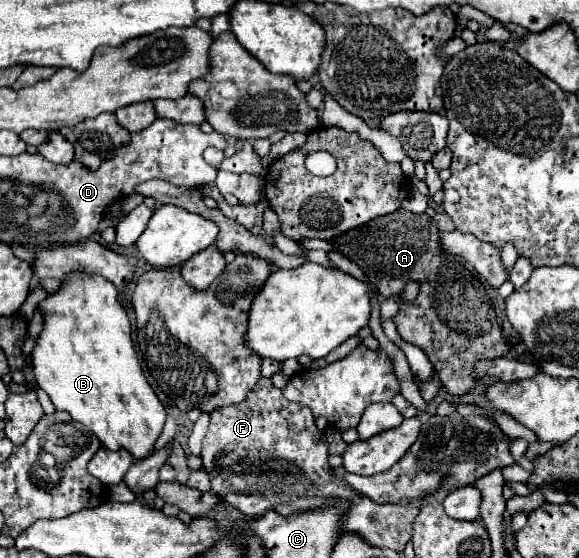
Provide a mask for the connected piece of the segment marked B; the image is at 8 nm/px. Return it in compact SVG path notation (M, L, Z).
M71 274L71 278L63 280L59 290L47 294L47 298L39 302L39 312L43 314L43 328L31 352L33 374L39 388L49 394L57 410L65 410L71 418L83 422L105 448L125 448L135 460L149 456L153 442L163 430L165 408L139 366L131 340L131 324L117 300L117 288L95 274Z

